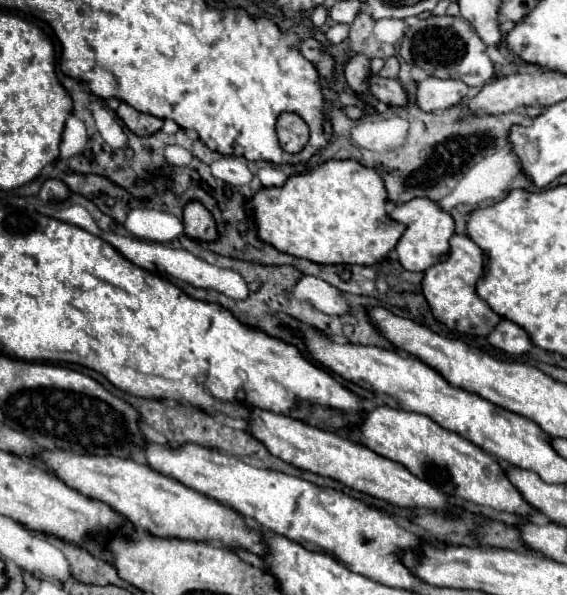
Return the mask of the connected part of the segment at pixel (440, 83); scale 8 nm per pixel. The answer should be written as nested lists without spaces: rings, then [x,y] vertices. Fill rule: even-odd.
[[[426,78],[418,84],[416,102],[422,110],[434,112],[434,110],[446,110],[462,102],[462,98],[468,94],[470,86],[466,86],[460,80],[440,80],[440,78]]]

